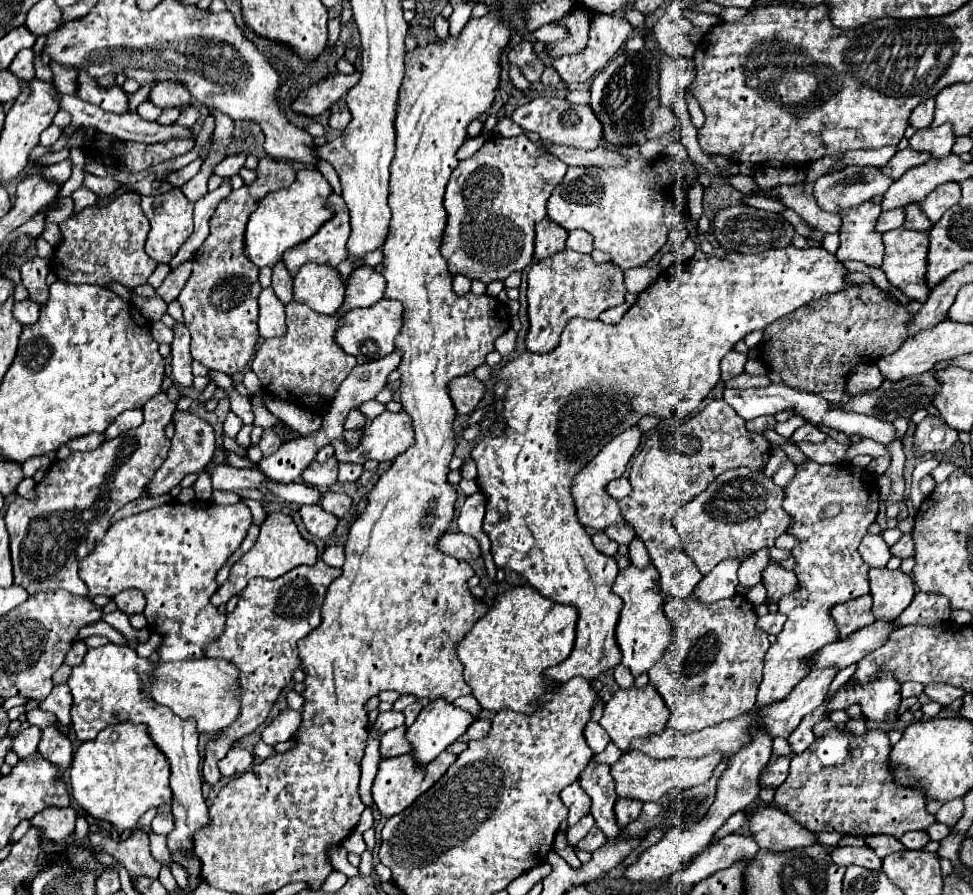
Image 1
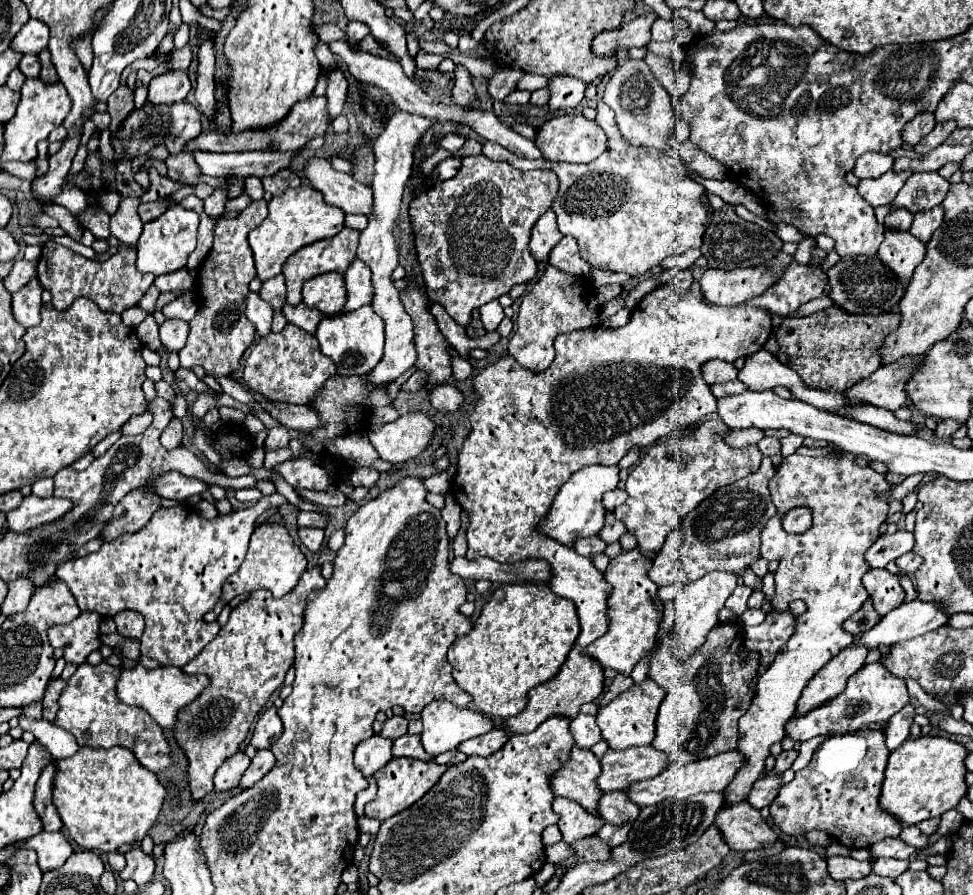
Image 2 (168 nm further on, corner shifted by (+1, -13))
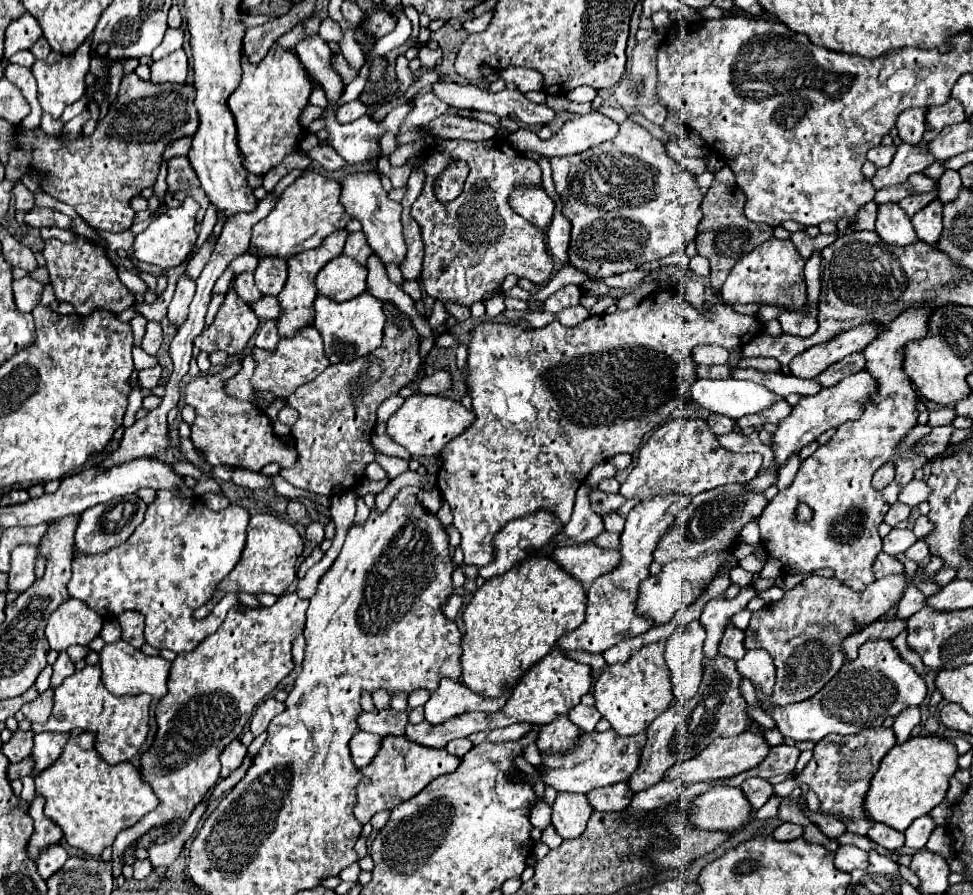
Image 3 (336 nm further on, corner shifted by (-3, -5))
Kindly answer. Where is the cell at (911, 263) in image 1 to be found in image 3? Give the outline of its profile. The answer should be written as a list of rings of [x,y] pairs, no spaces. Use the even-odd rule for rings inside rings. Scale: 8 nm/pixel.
[[[881,204],[879,206],[875,232],[879,234],[879,238],[883,242],[895,244],[895,246],[915,244],[915,240],[919,240],[915,236],[915,230],[911,228],[909,216],[897,204]]]

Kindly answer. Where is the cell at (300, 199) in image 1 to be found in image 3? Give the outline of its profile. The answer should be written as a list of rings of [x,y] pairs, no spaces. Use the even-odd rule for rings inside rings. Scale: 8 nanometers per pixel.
[[[313,172],[301,174],[293,184],[287,186],[287,190],[277,200],[275,208],[269,212],[269,216],[253,226],[251,248],[257,254],[261,254],[261,258],[283,258],[283,260],[303,250],[317,248],[325,236],[345,228],[349,220],[343,204],[339,202],[339,190],[341,190],[339,182],[329,180],[321,174]]]

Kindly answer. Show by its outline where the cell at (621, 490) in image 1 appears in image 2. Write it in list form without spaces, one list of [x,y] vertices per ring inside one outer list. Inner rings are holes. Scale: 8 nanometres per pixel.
[[[611,490],[607,494],[603,494],[603,506],[605,510],[615,510],[617,506],[621,506],[627,500],[627,492],[625,490]]]

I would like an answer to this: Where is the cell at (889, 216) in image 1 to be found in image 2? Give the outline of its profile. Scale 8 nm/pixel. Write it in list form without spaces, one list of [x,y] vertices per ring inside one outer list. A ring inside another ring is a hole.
[[[895,208],[885,216],[885,226],[889,228],[899,228],[899,230],[909,230],[913,222],[913,214],[905,208]]]

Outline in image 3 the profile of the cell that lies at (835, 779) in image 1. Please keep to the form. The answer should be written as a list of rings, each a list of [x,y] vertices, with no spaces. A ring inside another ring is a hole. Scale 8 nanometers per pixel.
[[[869,728],[845,738],[831,734],[819,740],[813,748],[811,762],[803,768],[797,780],[803,782],[809,792],[817,794],[821,814],[831,818],[869,818],[863,808],[867,788],[871,786],[871,778],[879,770],[883,756],[895,746],[895,734],[891,728]]]

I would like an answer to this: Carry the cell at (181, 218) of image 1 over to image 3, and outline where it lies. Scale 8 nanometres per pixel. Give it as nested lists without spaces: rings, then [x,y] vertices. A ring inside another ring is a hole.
[[[187,196],[179,208],[169,208],[165,214],[161,214],[145,232],[135,236],[135,244],[133,244],[135,258],[141,260],[141,262],[159,266],[163,270],[179,266],[197,242],[197,232],[195,232],[197,210],[199,210],[199,204],[193,198]]]

